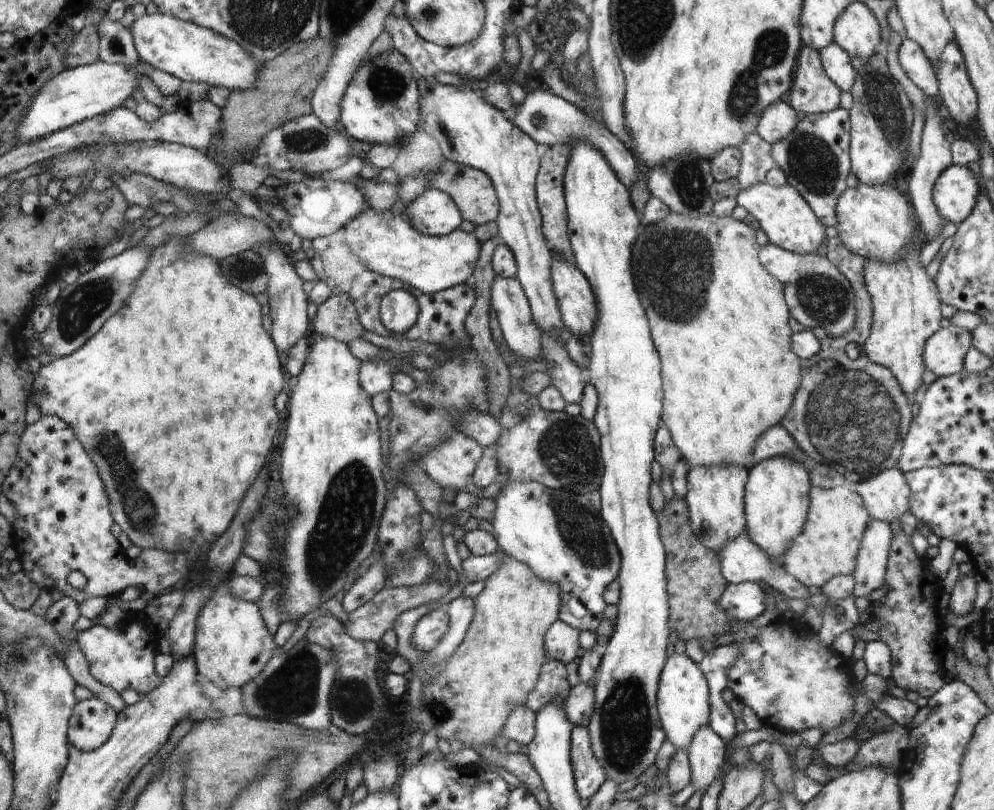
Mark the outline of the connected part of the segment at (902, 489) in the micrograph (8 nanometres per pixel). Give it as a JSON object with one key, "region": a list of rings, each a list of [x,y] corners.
{"region":[[[895,467],[881,471],[853,485],[872,519],[890,522],[900,520],[910,510],[911,490],[906,474]]]}

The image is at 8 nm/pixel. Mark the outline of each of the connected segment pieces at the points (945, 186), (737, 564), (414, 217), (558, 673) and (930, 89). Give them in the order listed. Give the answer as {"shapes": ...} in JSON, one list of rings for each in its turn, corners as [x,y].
{"shapes":[[[[951,165],[936,180],[933,204],[944,223],[959,225],[972,214],[978,202],[978,184],[968,168]]],[[[747,530],[736,539],[728,541],[723,549],[717,552],[723,578],[727,583],[744,583],[744,582],[760,582],[768,588],[773,588],[784,594],[789,600],[792,598],[805,598],[810,606],[810,598],[812,595],[807,591],[807,587],[803,586],[797,579],[784,571],[784,568],[775,562],[764,550],[761,550],[748,536]]],[[[429,188],[405,208],[406,219],[424,235],[444,237],[456,231],[462,214],[450,195]]],[[[548,659],[541,667],[536,685],[528,694],[525,706],[536,714],[546,704],[564,702],[570,688],[566,665]]],[[[908,38],[904,39],[898,50],[898,60],[908,78],[927,97],[934,97],[939,94],[935,70],[916,42]]]]}

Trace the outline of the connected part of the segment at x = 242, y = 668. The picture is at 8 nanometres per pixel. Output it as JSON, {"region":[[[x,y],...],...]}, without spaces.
{"region":[[[230,579],[217,588],[215,597],[202,610],[194,653],[199,672],[224,689],[241,688],[254,680],[278,651],[274,636],[268,633],[262,619],[260,606],[235,597],[229,582]]]}

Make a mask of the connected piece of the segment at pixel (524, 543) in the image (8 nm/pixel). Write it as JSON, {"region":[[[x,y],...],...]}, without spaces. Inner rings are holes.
{"region":[[[509,481],[500,490],[495,500],[495,510],[491,524],[494,527],[494,538],[498,540],[499,549],[511,558],[526,563],[535,574],[544,581],[551,581],[560,586],[565,593],[565,604],[561,608],[560,621],[576,628],[578,631],[596,631],[604,610],[608,606],[604,594],[608,586],[619,577],[621,570],[621,556],[618,546],[601,516],[600,510],[593,510],[590,498],[586,496],[572,496],[570,492],[551,489],[542,483],[533,481]],[[576,600],[580,606],[584,605],[586,616],[578,616],[572,612],[570,602]]]}

